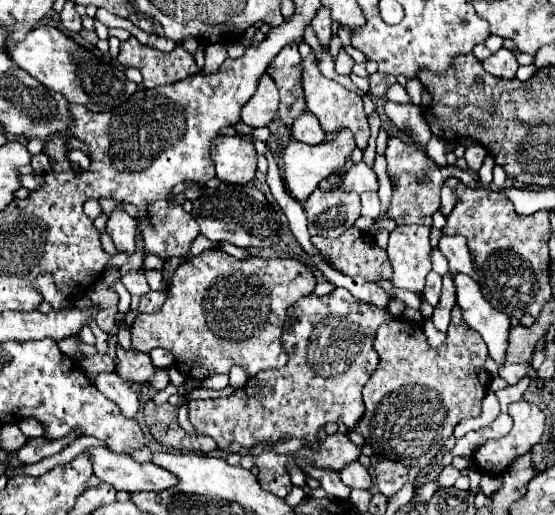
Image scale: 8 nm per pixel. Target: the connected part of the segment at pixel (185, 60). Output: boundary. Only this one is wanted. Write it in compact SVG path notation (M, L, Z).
M129 38L127 42L121 42L117 60L125 68L139 68L145 88L175 84L193 74L199 74L193 56L181 44L171 52L159 52L149 46L141 46L135 38Z

